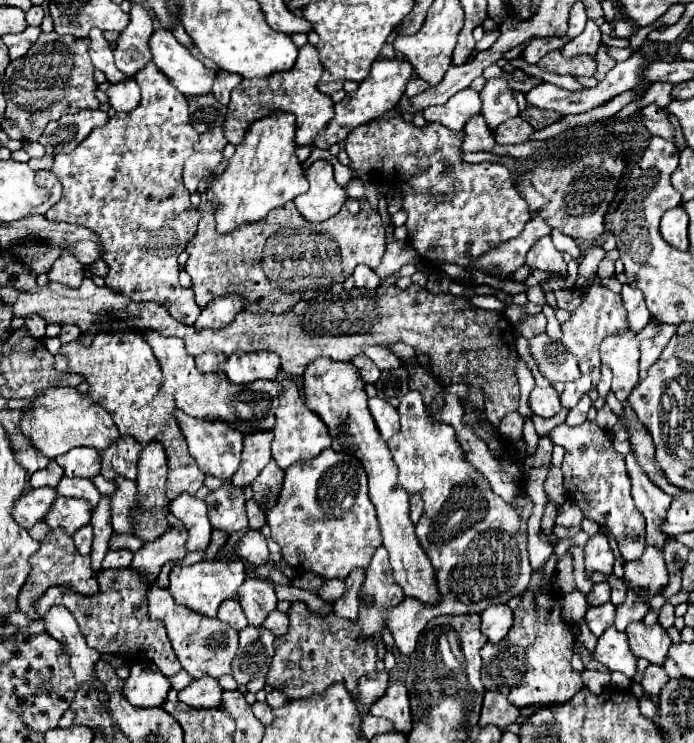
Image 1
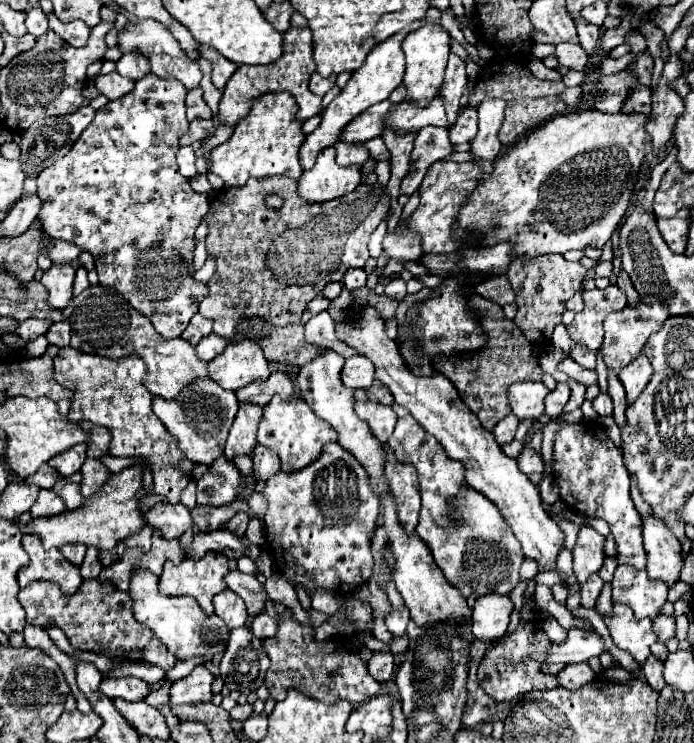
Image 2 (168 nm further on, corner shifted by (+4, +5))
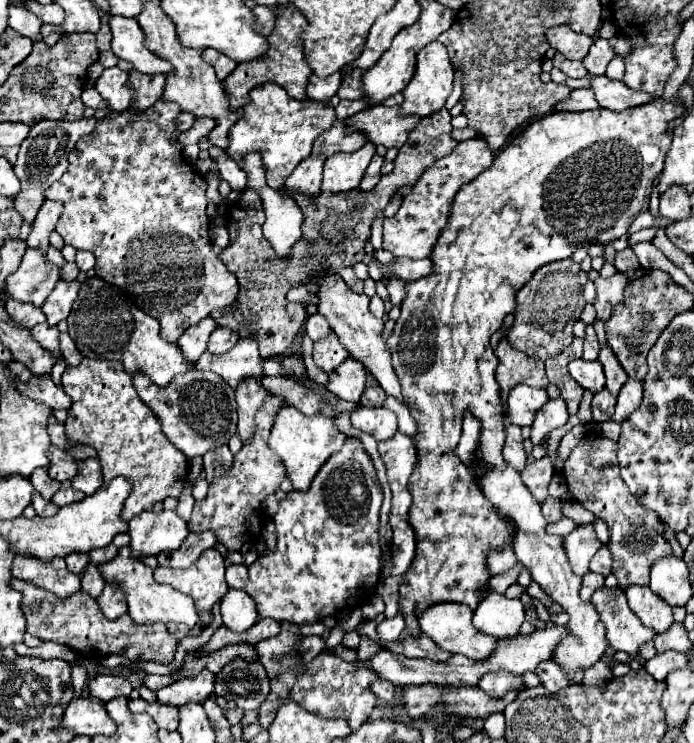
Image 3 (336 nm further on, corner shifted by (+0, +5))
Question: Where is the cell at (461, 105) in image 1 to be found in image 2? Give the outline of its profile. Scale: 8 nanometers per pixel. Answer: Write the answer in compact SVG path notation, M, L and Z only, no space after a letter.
M435 96L427 106L417 104L397 104L391 108L391 114L387 116L385 126L393 130L407 130L417 132L423 126L441 126L447 128L447 112L445 112L445 100L443 96Z

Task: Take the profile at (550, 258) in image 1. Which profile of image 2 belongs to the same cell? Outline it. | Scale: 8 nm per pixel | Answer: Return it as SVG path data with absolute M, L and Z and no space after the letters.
M543 254L543 256L519 256L511 262L507 278L515 292L515 302L519 312L515 316L515 324L521 328L525 338L533 344L549 344L551 332L557 324L561 324L561 314L565 312L563 302L569 300L583 284L587 270L579 262L567 262L561 254Z

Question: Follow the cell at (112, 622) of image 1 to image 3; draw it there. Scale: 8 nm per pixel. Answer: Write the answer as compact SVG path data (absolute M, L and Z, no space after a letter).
M11 578L11 588L21 592L21 608L27 618L27 632L37 636L39 640L59 642L89 660L101 660L109 654L121 654L129 660L145 660L169 664L173 660L177 640L163 628L163 624L135 624L129 614L123 614L117 620L107 620L99 610L99 604L85 596L83 592L73 594L67 600L59 600L55 594L37 588L33 584L25 584L23 580Z

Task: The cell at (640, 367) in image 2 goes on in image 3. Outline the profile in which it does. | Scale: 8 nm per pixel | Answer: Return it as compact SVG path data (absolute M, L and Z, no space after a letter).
M629 378L625 382L625 386L621 388L619 396L617 396L617 406L615 406L615 414L611 416L611 420L615 422L623 422L627 420L627 416L631 416L631 412L635 412L641 404L641 396L643 396L643 384L639 380Z

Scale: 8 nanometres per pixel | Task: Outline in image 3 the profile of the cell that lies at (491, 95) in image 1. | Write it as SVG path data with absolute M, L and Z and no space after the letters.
M473 138L459 142L449 156L435 160L435 164L423 172L423 176L413 184L411 192L403 198L397 214L383 220L383 250L391 252L393 256L405 256L413 260L429 258L443 226L447 224L447 212L457 190L463 184L475 180L485 168L489 168L493 158L495 154L489 150L489 146L483 140Z

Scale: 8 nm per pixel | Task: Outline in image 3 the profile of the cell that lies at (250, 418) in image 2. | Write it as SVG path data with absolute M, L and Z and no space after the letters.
M243 380L243 384L239 384L239 388L235 390L237 414L239 414L237 432L241 434L243 442L253 436L253 432L255 432L255 414L257 414L259 406L263 404L267 394L269 392L263 388L263 384L259 380Z

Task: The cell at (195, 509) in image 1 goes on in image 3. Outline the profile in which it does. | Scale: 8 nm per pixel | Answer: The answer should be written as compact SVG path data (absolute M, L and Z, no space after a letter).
M163 510L161 514L141 512L133 520L129 520L127 534L131 536L131 554L135 558L145 558L179 548L189 530L187 522L173 510Z

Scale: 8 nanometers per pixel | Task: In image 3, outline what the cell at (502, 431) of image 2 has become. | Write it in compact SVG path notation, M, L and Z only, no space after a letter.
M507 426L507 440L503 446L503 458L509 466L513 466L515 470L523 470L527 466L527 456L523 452L523 436L521 436L521 428L519 426Z

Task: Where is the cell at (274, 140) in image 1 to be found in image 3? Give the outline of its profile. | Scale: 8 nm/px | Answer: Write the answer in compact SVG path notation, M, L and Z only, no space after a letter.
M261 84L249 92L249 104L243 106L243 118L229 132L227 154L241 162L247 152L261 152L267 170L267 184L275 190L283 188L285 178L297 168L301 160L311 154L313 142L335 122L335 108L331 102L295 100L277 84Z

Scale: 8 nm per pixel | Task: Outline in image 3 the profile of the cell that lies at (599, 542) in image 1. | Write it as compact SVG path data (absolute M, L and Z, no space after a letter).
M591 524L587 526L577 526L575 532L567 534L563 538L563 548L567 552L571 570L577 576L583 576L585 572L589 572L589 562L595 556L595 552L601 548L603 544L599 542L595 530Z

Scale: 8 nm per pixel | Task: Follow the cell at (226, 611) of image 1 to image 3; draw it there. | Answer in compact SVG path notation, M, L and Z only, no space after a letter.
M229 590L221 600L223 624L233 632L245 632L257 622L255 600L245 590Z

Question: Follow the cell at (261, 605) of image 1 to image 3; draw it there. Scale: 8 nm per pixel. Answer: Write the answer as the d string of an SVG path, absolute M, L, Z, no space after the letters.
M229 564L225 578L227 578L227 584L231 588L245 588L245 582L247 582L247 566L245 564Z

